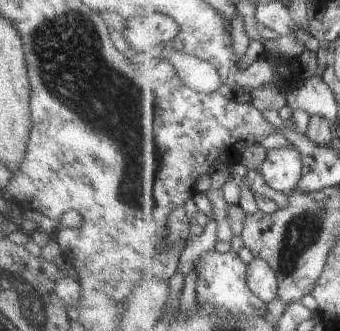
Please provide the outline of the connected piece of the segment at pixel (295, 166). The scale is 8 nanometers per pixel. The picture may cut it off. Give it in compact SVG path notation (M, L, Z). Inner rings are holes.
M289 143L287 148L268 151L267 159L257 171L264 181L277 192L293 192L303 177L303 160L299 150Z

